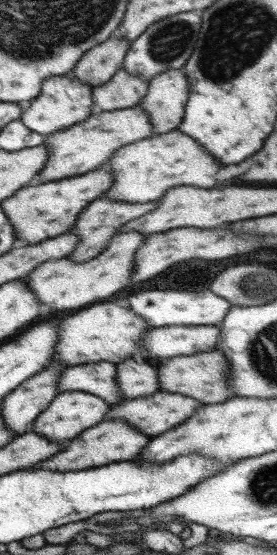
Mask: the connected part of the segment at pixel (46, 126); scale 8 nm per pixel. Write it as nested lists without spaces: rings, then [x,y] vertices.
[[[59,75],[59,77],[51,77],[51,79],[43,80],[39,95],[29,103],[29,107],[24,107],[21,114],[21,123],[41,135],[49,135],[55,133],[71,125],[85,121],[89,118],[89,113],[96,111],[95,103],[93,103],[93,87],[87,83],[81,83],[79,79],[69,75],[71,79]]]

